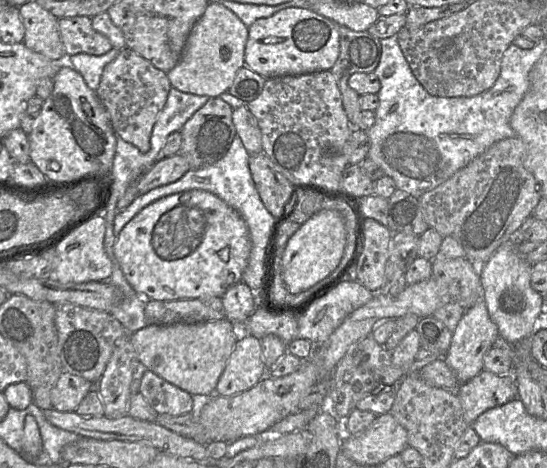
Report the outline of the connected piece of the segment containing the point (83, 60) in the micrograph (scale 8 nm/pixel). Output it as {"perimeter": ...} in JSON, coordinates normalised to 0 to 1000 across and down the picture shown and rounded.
{"perimeter":[[[205,103],[190,118],[144,113],[119,124],[119,132],[152,165],[159,184],[176,197],[192,141],[212,124],[219,107]]]}

